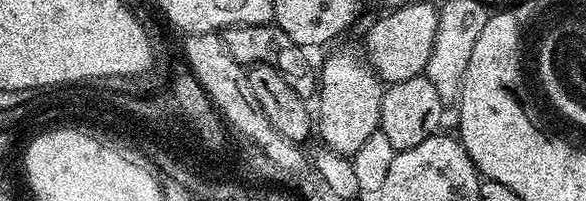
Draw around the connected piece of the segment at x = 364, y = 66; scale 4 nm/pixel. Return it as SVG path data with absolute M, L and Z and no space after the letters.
M341 46L337 51L334 52L333 55L330 56L329 59L325 62L325 67L320 67L319 70L319 97L315 102L315 130L319 135L321 133L321 138L326 147L330 150L334 150L335 152L339 152L340 154L346 156L352 156L356 153L357 150L368 147L369 137L372 134L376 135L378 133L380 124L381 124L381 95L383 93L383 83L380 78L377 77L373 72L373 67L368 65L366 59L363 57L362 51L360 49L352 50L349 46Z

